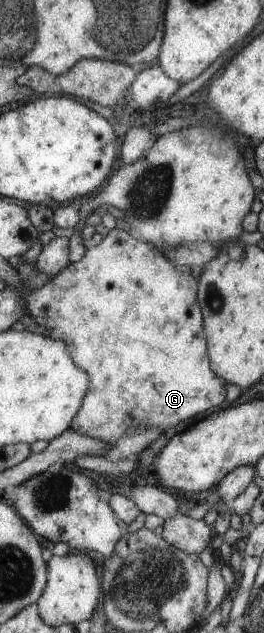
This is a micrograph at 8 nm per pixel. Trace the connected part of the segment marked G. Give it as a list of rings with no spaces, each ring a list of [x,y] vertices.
[[[115,228],[110,230],[103,241],[93,244],[86,249],[85,255],[78,262],[69,262],[68,265],[59,271],[46,285],[32,292],[25,292],[25,300],[29,303],[29,313],[40,327],[44,327],[46,336],[62,340],[70,352],[70,357],[74,363],[81,367],[87,374],[89,386],[87,395],[83,401],[82,409],[75,417],[72,429],[78,430],[81,434],[88,434],[95,438],[100,438],[112,445],[116,444],[123,433],[134,426],[151,425],[160,427],[162,431],[178,425],[186,419],[192,419],[198,413],[204,413],[208,409],[218,407],[224,399],[224,384],[222,379],[214,375],[208,363],[207,343],[203,328],[203,310],[199,306],[199,280],[191,274],[188,266],[176,266],[174,262],[169,262],[154,245],[136,239],[127,231]]]

